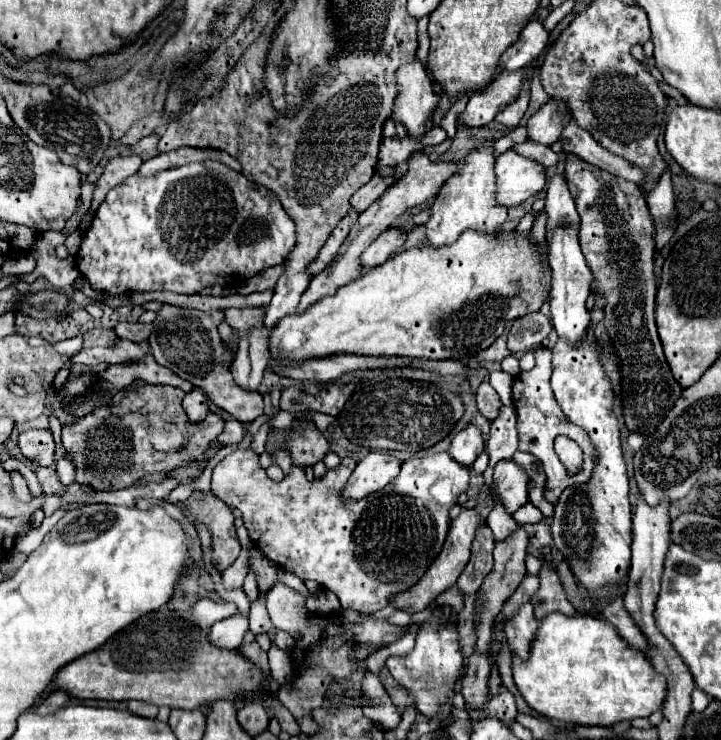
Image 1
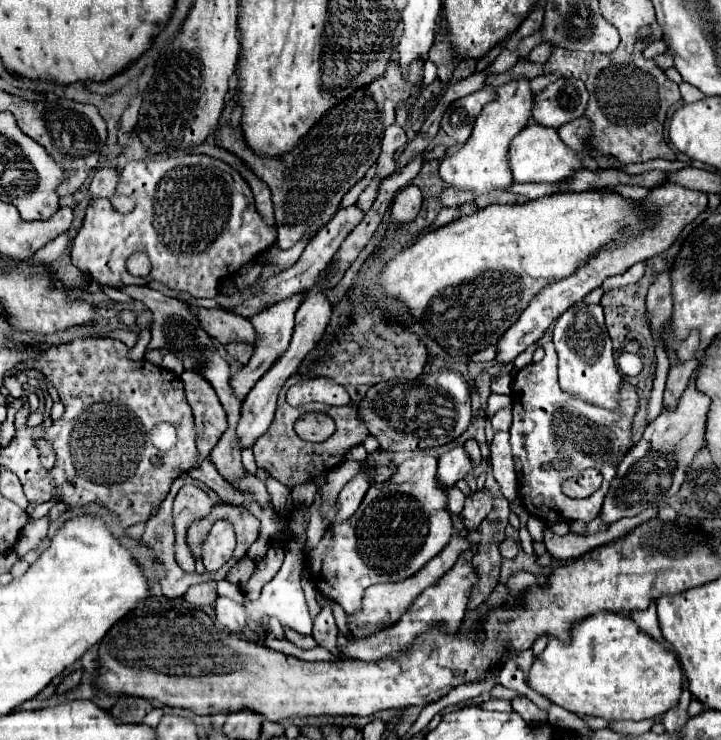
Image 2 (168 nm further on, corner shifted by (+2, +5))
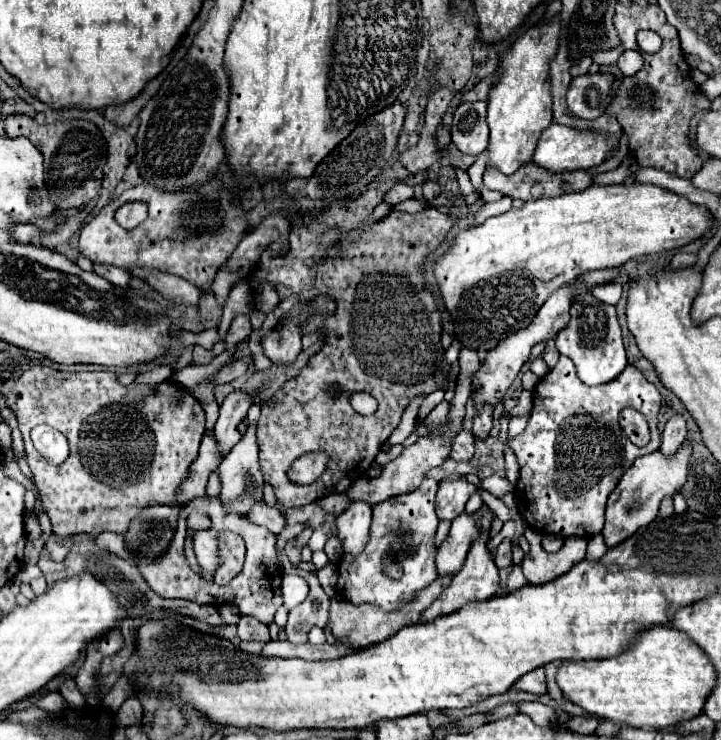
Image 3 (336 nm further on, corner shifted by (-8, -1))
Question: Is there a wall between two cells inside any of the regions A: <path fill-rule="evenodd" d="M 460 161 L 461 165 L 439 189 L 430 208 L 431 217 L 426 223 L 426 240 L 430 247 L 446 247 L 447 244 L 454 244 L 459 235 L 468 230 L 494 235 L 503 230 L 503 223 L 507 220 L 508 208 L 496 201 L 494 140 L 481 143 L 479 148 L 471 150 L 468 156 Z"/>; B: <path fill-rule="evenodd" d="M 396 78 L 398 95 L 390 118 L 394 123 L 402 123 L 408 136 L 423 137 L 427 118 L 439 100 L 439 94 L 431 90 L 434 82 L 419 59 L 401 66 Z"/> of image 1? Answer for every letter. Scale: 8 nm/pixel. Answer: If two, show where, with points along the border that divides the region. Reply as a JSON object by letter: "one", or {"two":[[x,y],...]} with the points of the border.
{"A":"one","B":"one"}

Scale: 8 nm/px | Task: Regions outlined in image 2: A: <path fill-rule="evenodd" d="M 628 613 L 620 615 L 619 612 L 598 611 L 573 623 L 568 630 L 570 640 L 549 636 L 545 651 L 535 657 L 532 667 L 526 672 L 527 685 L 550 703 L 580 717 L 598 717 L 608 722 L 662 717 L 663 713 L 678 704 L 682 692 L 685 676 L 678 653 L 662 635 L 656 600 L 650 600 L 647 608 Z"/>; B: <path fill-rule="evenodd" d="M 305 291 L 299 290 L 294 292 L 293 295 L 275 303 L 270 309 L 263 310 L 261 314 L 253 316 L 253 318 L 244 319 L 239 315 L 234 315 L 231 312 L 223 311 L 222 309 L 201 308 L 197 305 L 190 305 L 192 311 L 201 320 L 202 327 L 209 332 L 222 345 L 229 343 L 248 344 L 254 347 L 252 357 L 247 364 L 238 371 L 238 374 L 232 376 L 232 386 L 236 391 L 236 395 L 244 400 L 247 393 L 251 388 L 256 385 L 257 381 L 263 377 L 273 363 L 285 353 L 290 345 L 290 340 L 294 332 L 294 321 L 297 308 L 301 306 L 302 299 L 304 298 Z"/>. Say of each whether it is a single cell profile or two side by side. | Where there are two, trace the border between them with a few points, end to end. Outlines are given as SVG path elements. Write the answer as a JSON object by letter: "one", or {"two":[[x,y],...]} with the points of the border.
{"A":{"two":[[628,615],[640,630],[658,644],[670,650],[676,657]]},"B":{"two":[[250,320],[258,336],[255,348]]}}

